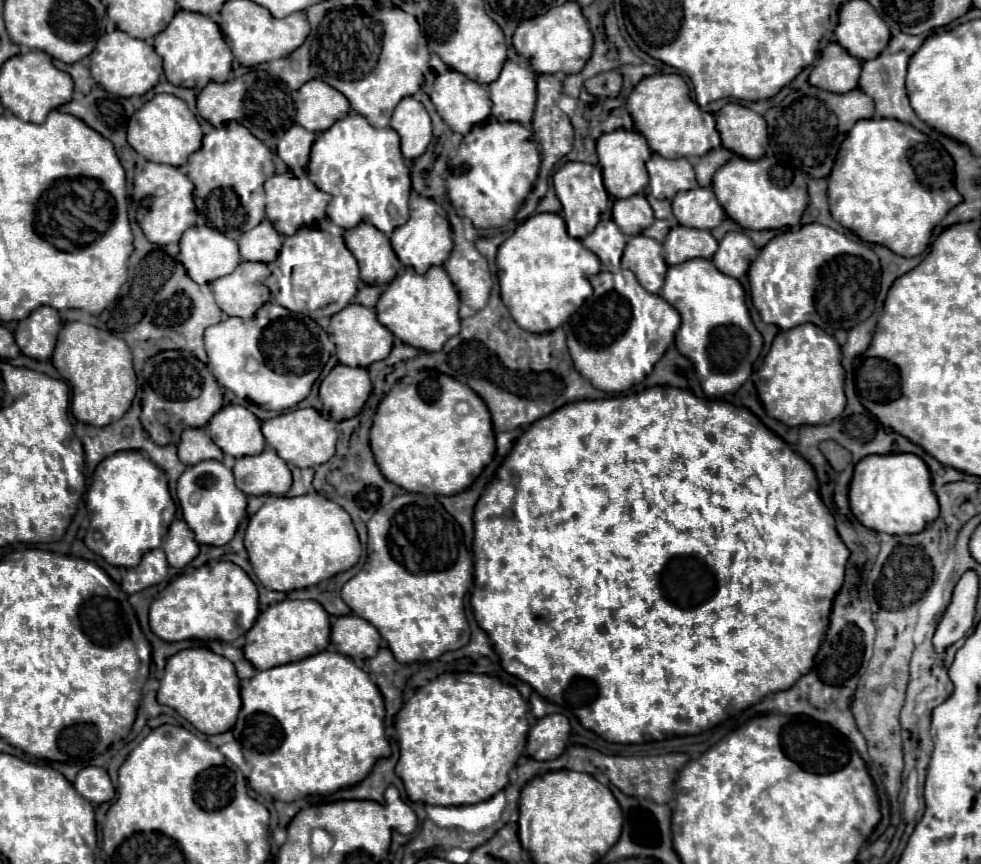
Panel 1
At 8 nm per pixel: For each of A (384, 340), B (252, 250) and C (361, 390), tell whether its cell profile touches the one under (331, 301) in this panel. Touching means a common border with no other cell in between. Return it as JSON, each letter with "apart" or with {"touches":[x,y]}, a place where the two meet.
{"A":{"touches":[340,309]},"B":{"touches":[280,248]},"C":"apart"}

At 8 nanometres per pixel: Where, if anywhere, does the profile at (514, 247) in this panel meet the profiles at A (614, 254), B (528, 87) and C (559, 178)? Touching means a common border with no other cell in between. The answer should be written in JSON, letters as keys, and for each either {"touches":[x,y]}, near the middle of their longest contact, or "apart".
{"A":{"touches":[593,253]},"B":"apart","C":{"touches":[567,229]}}

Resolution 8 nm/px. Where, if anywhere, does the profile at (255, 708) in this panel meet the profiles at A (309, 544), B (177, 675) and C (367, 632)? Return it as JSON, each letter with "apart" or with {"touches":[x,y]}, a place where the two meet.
{"A":"apart","B":{"touches":[240,707]},"C":{"touches":[344,654]}}

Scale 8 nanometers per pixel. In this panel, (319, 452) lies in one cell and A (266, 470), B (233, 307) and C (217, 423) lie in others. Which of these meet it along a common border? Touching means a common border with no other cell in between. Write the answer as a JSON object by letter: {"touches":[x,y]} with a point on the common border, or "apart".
{"A":{"touches":[279,455]},"B":"apart","C":{"touches":[263,434]}}

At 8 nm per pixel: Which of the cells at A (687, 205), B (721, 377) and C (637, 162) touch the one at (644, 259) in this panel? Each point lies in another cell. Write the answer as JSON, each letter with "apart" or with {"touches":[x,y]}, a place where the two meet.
{"A":"apart","B":{"touches":[663,280]},"C":"apart"}

